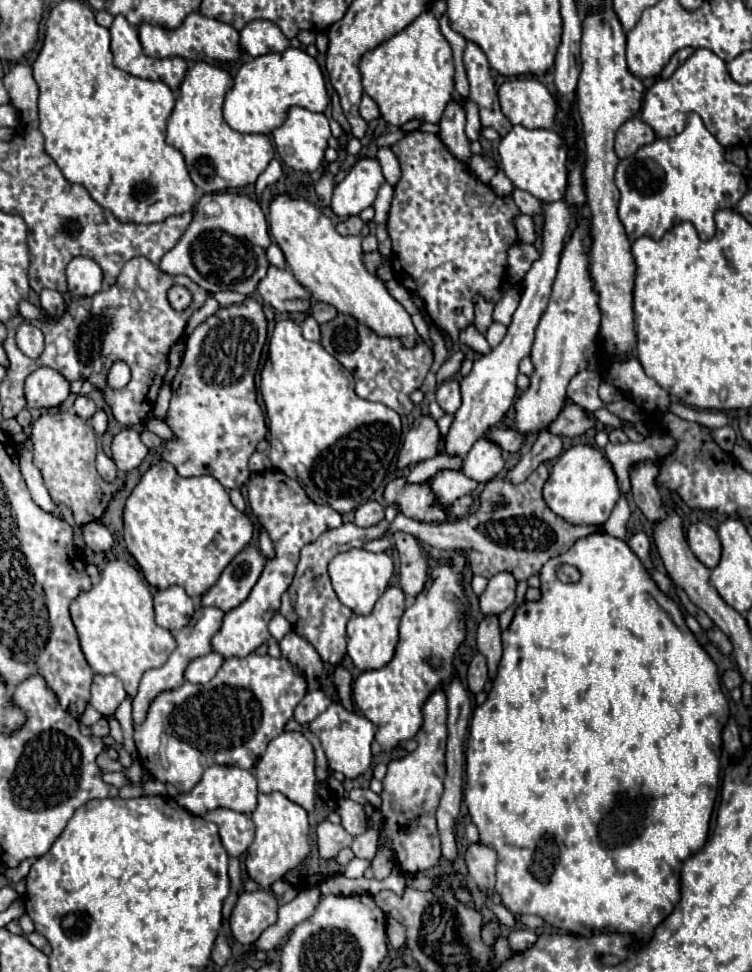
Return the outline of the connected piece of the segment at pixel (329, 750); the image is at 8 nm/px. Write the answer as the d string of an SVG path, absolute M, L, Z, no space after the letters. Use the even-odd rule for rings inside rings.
M337 700L329 704L325 712L321 712L311 724L309 730L321 740L323 752L327 756L329 768L335 772L343 772L347 778L357 778L371 764L371 742L375 734L375 724L369 722L363 714L345 710Z

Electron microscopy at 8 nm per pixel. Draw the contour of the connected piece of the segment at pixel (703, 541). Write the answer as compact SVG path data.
M695 522L687 530L687 544L691 552L697 556L701 564L707 568L715 568L721 558L721 544L717 532L705 522Z

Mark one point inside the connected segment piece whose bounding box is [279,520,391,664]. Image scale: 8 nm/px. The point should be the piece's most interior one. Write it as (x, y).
(314, 611)

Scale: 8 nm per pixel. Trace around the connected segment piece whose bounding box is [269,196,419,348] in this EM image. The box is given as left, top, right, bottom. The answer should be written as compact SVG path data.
M277 196L271 202L269 208L269 234L279 244L279 248L285 254L285 260L293 272L293 276L311 292L313 300L327 302L337 308L341 314L353 316L357 322L361 322L365 328L373 330L377 336L383 338L397 338L405 348L413 348L419 342L419 334L411 322L411 316L407 310L389 294L389 288L381 278L371 274L363 262L363 250L361 240L367 236L367 228L361 236L341 236L335 230L335 224L309 200L305 198L289 198L289 196Z

